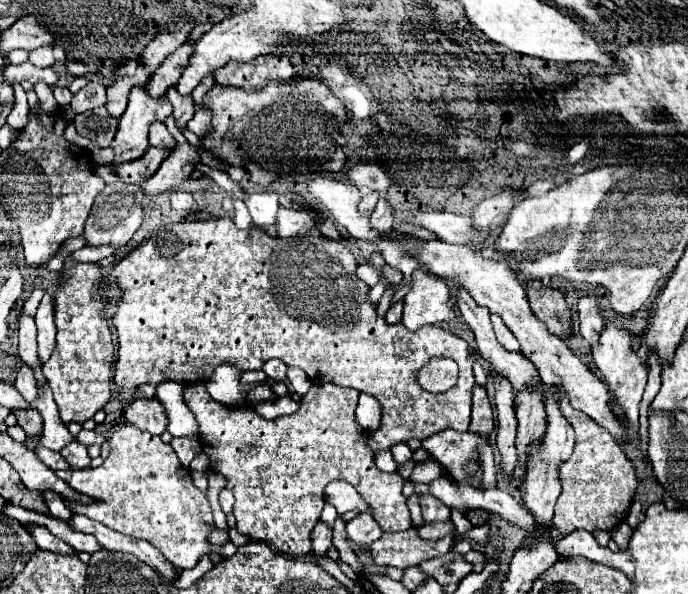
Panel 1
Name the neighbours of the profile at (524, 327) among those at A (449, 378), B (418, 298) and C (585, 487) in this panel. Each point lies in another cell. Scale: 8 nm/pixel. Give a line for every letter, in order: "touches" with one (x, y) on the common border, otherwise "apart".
A: apart
B: touches (434, 274)
C: touches (586, 414)

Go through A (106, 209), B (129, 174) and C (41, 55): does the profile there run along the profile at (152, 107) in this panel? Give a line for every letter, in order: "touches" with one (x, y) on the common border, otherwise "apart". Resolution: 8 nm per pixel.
A: touches (106, 163)
B: touches (134, 159)
C: apart

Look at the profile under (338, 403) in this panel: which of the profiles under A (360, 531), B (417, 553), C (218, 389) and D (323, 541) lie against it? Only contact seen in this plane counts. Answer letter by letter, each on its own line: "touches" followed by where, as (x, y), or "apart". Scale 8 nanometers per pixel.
A: touches (376, 521)
B: touches (398, 531)
C: touches (219, 401)
D: touches (311, 537)

